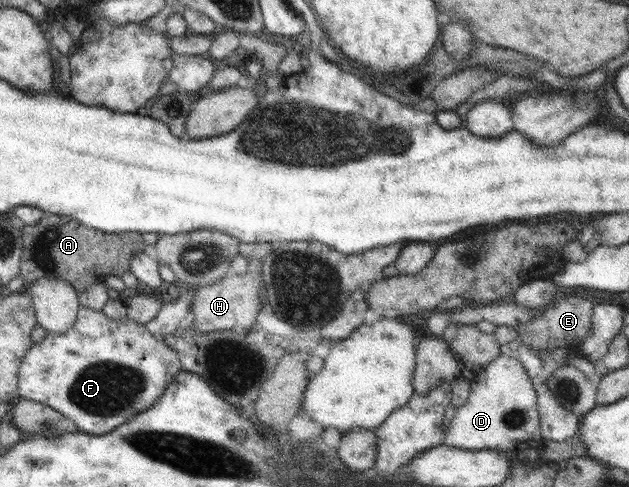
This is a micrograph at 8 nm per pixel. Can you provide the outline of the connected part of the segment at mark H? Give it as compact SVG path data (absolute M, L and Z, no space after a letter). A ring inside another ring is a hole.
M228 273L211 285L194 288L191 311L194 314L195 331L207 333L222 329L248 330L255 323L255 316L260 311L261 303L257 292L264 285L259 273L244 274Z

